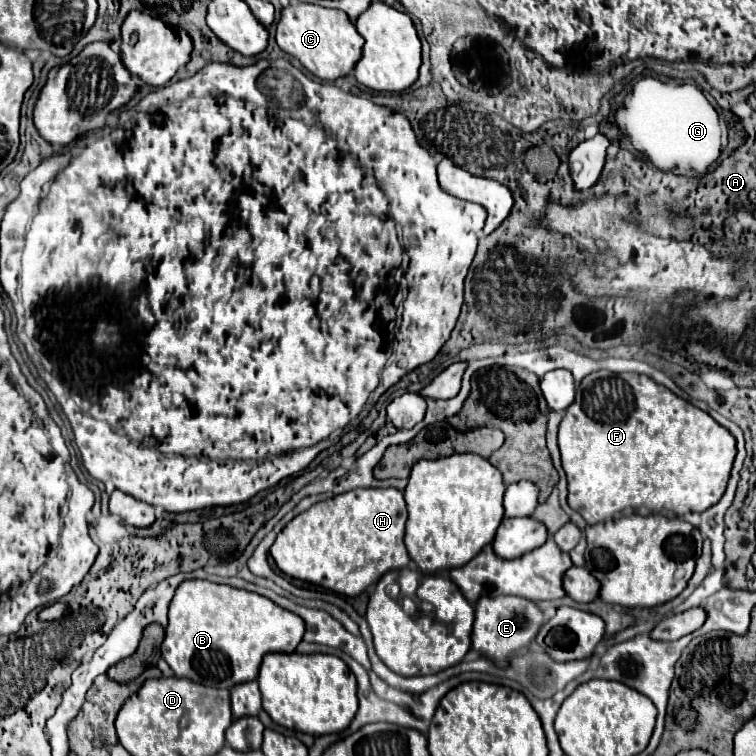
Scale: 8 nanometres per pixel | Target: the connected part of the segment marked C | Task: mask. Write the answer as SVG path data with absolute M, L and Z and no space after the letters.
M291 4L281 12L281 20L277 24L277 44L283 52L295 56L313 76L327 82L347 76L363 52L363 36L341 10L313 4Z

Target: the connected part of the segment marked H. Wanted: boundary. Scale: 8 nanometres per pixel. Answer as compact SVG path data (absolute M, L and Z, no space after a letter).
M359 488L317 502L295 516L279 532L271 546L271 556L283 574L355 598L383 574L407 568L409 554L403 544L405 522L407 508L401 490Z

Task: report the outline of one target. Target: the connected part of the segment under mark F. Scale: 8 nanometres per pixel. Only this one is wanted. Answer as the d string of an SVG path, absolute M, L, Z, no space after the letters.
M607 370L601 372L593 372L589 376L583 378L583 382L577 388L577 396L575 402L565 410L565 416L559 424L559 450L561 450L561 460L563 460L563 470L567 474L567 484L569 484L569 496L567 502L573 510L577 510L587 524L597 524L601 520L605 520L607 516L613 516L615 512L623 510L623 508L649 508L649 510L657 510L657 506L667 506L671 508L677 516L683 516L687 512L703 512L709 506L717 504L721 494L725 492L727 480L729 480L729 472L733 466L733 458L735 458L735 438L731 436L731 432L727 430L727 434L717 432L717 422L703 410L695 408L693 404L681 400L679 396L675 396L673 392L669 392L665 386L653 382L649 376L643 374L611 374Z

